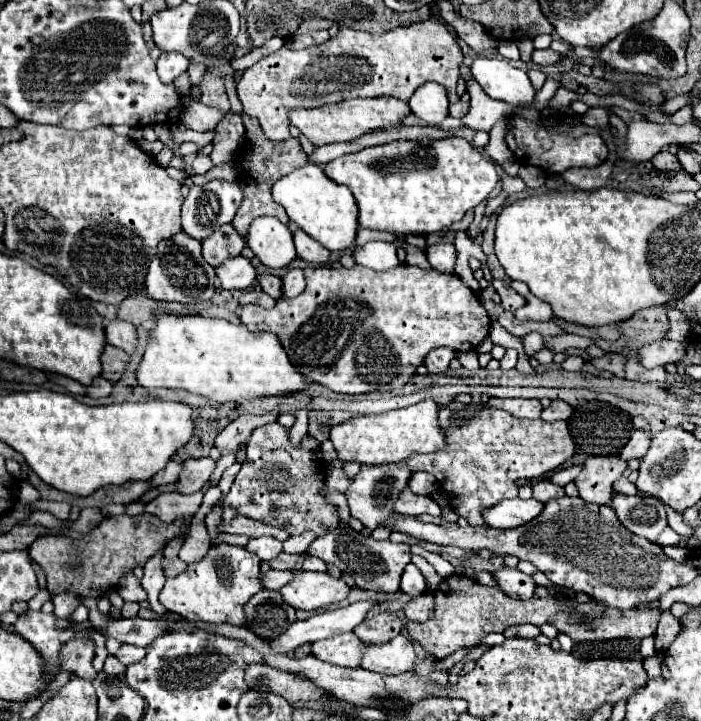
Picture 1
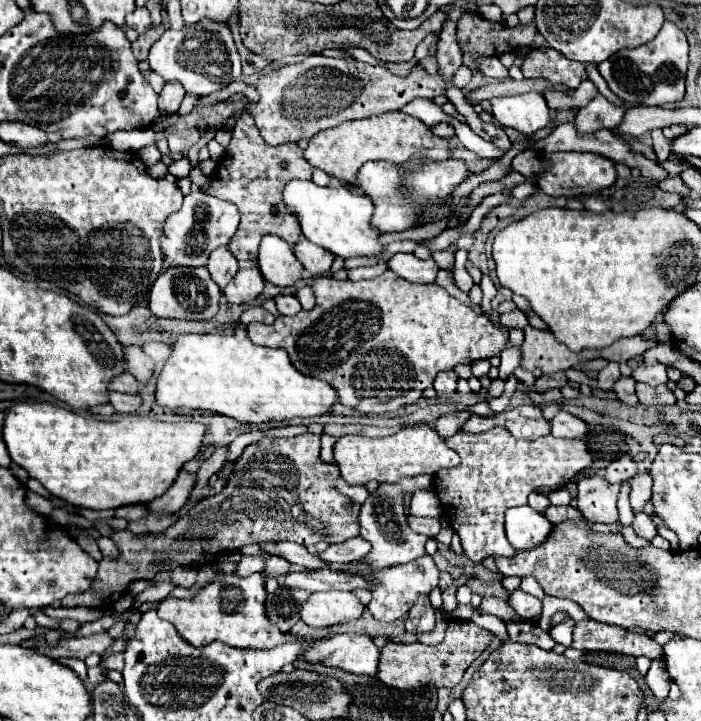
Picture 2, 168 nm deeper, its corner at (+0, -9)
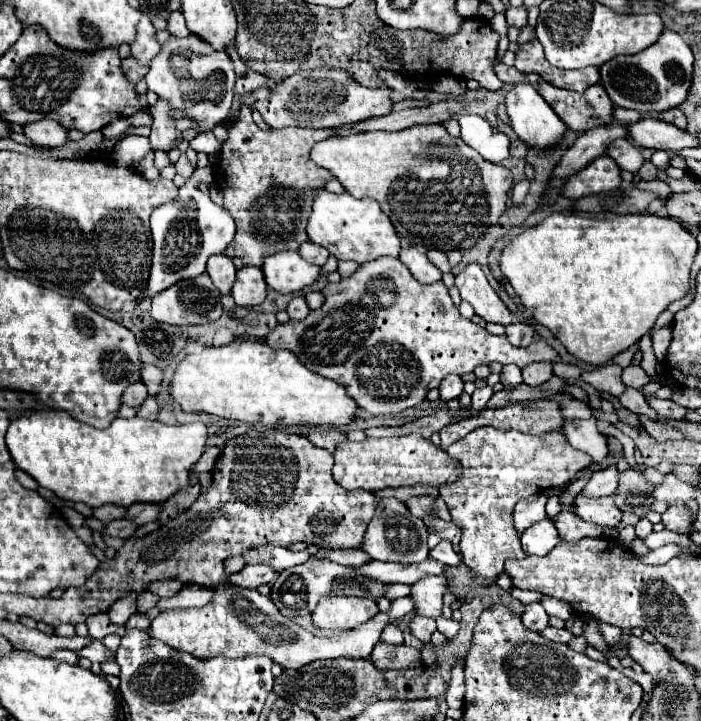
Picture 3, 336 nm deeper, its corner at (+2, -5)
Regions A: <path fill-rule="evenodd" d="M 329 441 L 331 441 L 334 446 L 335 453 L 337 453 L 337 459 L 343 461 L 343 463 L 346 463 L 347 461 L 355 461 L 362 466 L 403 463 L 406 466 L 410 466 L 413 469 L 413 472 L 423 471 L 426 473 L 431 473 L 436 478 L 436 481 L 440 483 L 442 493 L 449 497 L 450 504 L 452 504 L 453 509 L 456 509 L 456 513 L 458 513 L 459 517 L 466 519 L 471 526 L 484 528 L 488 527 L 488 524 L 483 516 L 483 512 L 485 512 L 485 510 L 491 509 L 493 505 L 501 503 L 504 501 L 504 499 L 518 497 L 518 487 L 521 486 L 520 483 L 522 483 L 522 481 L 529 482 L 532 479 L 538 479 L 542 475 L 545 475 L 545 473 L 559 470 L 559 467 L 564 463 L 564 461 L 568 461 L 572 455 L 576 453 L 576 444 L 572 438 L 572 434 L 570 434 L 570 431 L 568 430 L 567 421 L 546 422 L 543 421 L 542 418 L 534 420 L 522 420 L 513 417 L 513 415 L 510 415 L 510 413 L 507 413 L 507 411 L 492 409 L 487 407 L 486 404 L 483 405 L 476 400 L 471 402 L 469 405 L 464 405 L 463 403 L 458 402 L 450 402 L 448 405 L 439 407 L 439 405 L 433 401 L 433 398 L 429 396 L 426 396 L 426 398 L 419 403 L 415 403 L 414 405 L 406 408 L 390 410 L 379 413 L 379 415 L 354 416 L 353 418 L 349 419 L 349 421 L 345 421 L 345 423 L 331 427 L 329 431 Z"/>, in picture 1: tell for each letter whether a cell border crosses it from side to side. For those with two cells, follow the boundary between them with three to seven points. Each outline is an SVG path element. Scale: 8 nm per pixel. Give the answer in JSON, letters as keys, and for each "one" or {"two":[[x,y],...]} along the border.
{"A":{"two":[[439,407],[438,423],[446,439],[445,446],[434,452],[415,453],[401,462]]}}

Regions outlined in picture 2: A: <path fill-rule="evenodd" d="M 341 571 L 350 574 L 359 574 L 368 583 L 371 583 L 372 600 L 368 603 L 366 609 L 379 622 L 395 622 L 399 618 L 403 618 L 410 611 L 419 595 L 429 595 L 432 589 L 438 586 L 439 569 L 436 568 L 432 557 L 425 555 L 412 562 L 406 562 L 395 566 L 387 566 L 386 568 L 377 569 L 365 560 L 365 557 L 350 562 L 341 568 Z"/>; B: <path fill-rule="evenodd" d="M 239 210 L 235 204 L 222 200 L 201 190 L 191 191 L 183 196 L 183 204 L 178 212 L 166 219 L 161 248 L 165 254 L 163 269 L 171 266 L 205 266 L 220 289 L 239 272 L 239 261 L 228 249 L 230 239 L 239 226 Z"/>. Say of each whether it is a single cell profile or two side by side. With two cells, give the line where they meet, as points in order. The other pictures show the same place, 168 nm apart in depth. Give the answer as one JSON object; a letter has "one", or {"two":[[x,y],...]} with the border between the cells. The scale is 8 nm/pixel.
{"A":"one","B":{"two":[[226,246],[219,245],[216,247],[209,254],[205,265]]}}

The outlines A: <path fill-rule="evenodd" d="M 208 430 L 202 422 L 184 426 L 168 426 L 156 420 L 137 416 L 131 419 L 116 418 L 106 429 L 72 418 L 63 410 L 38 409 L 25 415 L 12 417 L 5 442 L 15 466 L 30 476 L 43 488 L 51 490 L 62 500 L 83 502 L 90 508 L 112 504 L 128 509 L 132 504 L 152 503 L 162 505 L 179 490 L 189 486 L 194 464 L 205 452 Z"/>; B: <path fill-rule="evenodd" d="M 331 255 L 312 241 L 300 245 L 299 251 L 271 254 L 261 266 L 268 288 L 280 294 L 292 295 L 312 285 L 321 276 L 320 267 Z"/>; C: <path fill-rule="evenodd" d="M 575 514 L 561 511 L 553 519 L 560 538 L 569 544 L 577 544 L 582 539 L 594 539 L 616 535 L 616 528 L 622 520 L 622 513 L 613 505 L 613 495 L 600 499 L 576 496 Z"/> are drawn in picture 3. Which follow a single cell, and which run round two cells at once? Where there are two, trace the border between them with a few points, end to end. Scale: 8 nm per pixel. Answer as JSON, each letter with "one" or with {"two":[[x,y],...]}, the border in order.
{"A":"one","B":{"two":[[299,251],[307,261],[315,263],[319,267]]},"C":{"two":[[576,512],[586,521],[615,530]]}}

